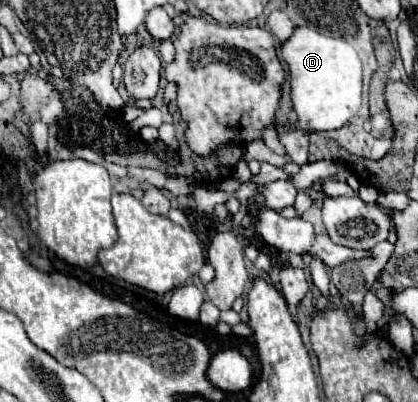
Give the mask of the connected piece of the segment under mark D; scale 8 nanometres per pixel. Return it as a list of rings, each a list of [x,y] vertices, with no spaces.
[[[297,27],[291,39],[283,43],[281,57],[291,71],[291,101],[299,117],[299,129],[307,133],[341,129],[359,113],[363,97],[363,63],[347,41],[321,35],[309,27]]]

